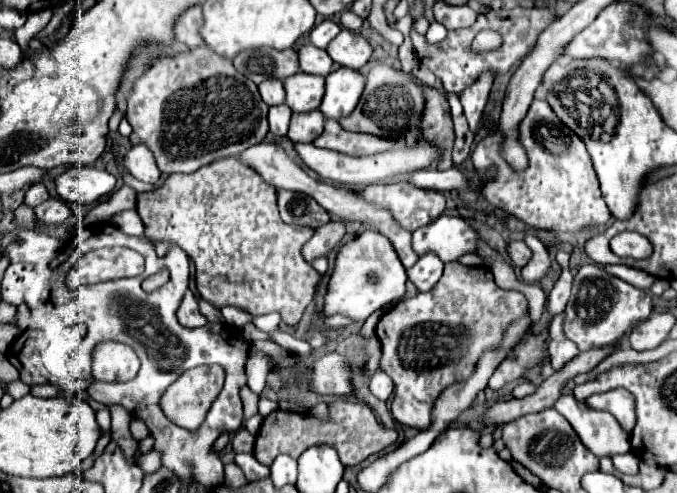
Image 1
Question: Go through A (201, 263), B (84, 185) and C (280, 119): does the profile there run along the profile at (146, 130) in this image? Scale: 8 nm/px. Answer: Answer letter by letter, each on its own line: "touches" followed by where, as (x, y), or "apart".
A: touches (203, 165)
B: apart
C: touches (268, 121)

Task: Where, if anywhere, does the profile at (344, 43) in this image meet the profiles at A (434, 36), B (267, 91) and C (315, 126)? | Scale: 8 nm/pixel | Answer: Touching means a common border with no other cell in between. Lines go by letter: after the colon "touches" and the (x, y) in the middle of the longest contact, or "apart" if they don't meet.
A: apart
B: apart
C: apart

